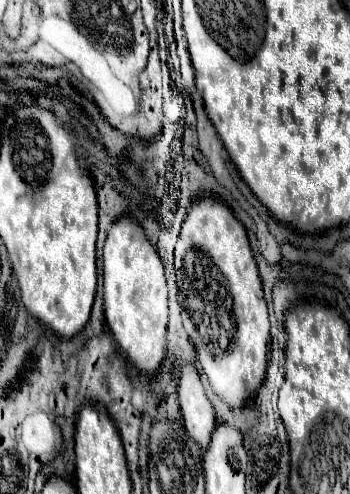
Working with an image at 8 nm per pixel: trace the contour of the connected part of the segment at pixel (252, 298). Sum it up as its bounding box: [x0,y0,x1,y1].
[174,198,270,410]

